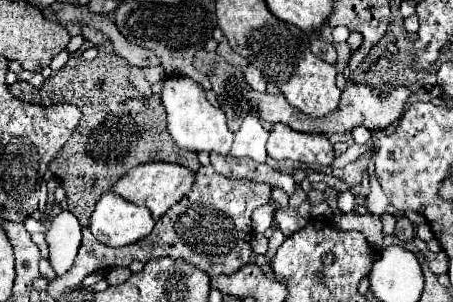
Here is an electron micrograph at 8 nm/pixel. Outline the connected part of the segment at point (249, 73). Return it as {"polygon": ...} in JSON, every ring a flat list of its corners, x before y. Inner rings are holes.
{"polygon":[[248,64,244,68,244,78,246,78,246,82,248,82,250,88,254,88,258,92,266,92,266,80,262,78,262,74,260,74,260,70,256,66]]}

